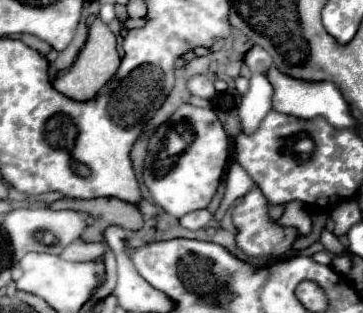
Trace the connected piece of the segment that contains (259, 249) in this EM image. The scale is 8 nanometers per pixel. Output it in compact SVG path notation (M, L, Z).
M252 187L244 197L242 197L242 203L238 207L234 207L232 211L232 221L234 221L234 227L238 229L236 233L236 245L248 255L248 257L266 257L266 265L272 265L276 261L284 261L288 259L290 251L292 251L292 245L294 241L300 237L298 229L294 227L284 227L284 225L278 225L276 221L270 219L268 215L268 209L270 209L270 203L268 199L264 199L264 193L260 191L260 187Z

